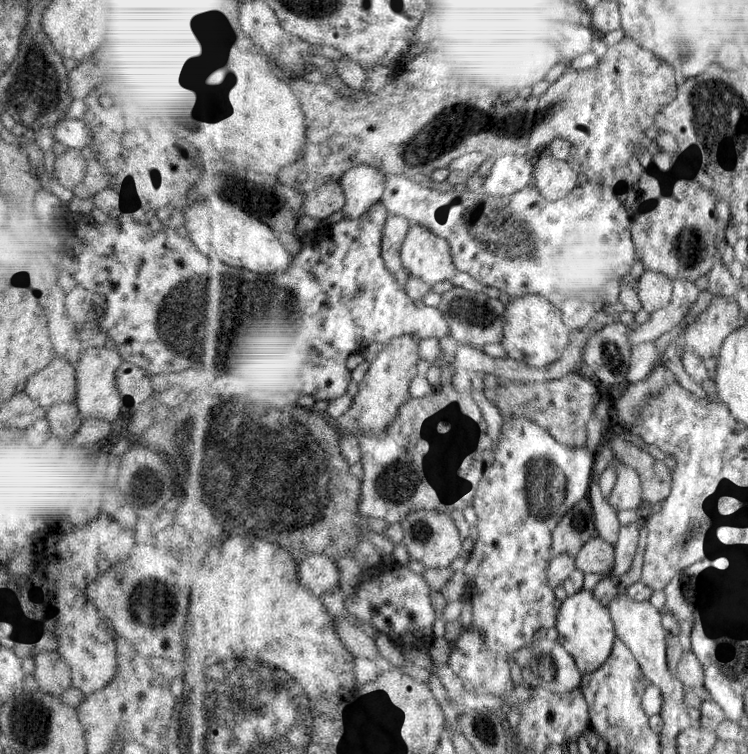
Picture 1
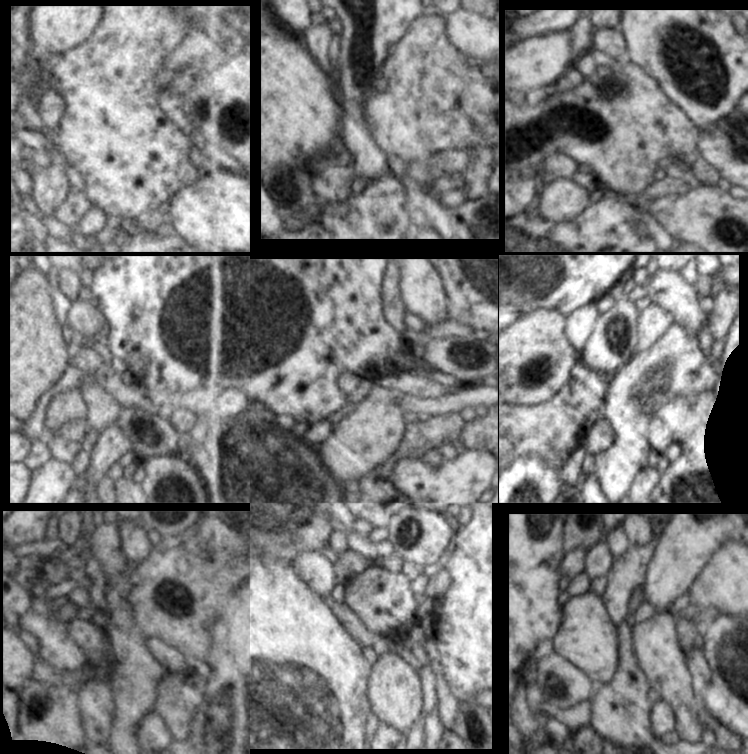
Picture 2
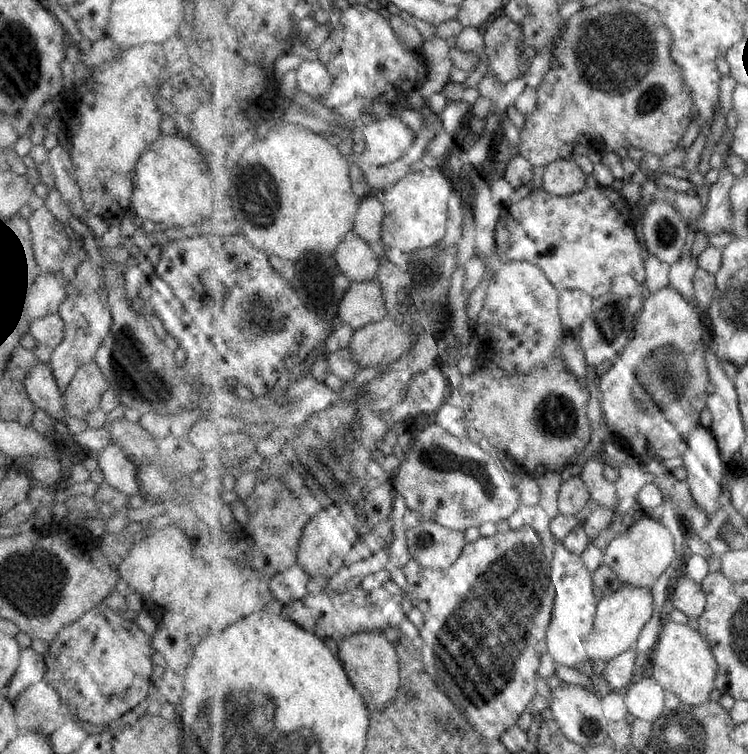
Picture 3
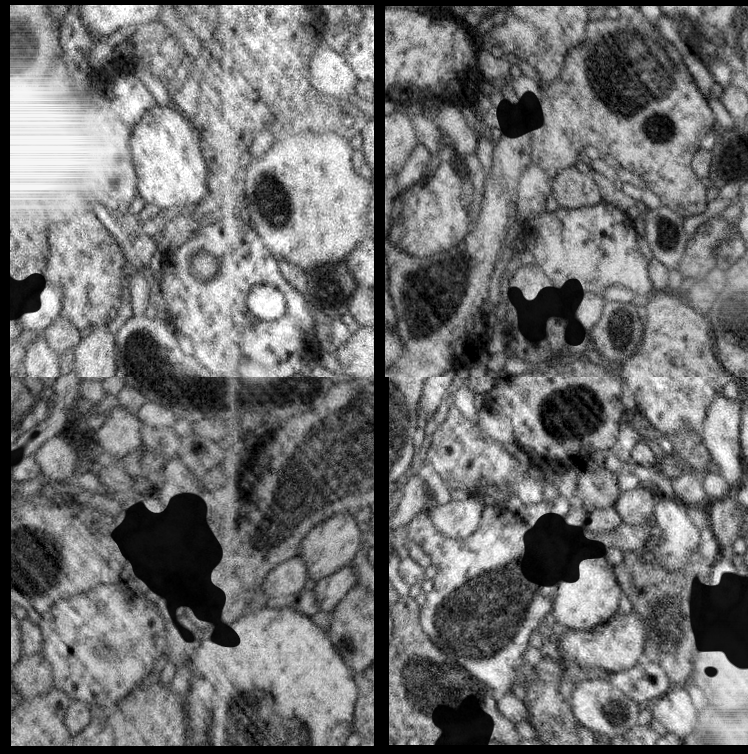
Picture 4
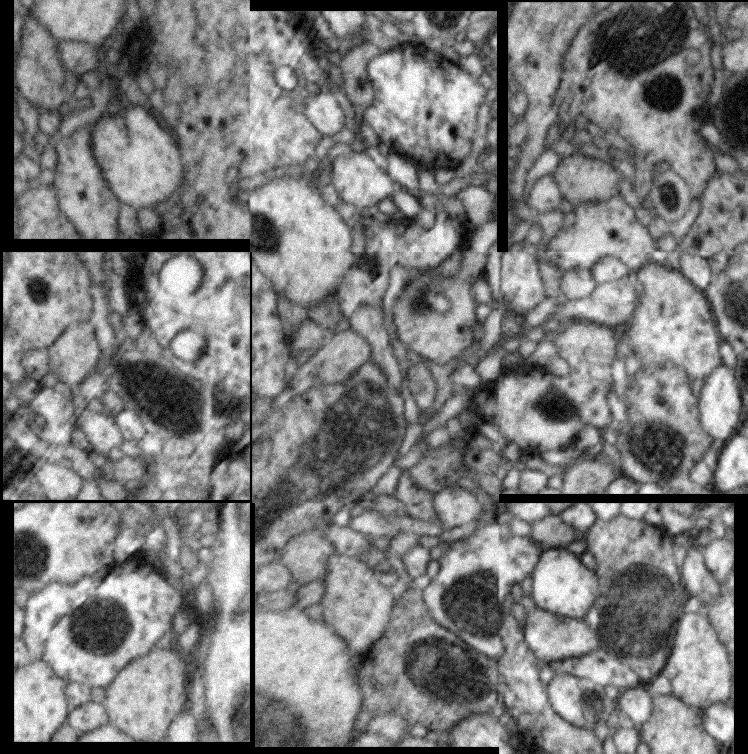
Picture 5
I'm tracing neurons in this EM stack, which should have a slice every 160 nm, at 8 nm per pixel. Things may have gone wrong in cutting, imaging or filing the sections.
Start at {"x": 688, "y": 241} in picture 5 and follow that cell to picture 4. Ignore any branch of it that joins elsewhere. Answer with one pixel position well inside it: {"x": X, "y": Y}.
{"x": 701, "y": 258}

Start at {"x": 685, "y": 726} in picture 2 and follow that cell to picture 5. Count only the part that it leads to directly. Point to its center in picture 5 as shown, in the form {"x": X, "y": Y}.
{"x": 701, "y": 669}

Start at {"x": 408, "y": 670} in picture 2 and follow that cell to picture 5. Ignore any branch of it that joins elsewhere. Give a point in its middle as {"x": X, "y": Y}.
{"x": 358, "y": 607}

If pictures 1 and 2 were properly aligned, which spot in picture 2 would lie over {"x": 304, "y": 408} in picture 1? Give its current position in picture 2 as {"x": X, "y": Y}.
{"x": 296, "y": 425}

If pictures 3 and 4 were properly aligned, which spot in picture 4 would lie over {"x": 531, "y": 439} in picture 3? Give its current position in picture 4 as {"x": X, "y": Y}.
{"x": 557, "y": 437}

